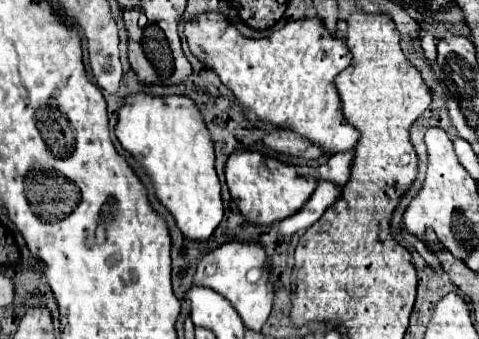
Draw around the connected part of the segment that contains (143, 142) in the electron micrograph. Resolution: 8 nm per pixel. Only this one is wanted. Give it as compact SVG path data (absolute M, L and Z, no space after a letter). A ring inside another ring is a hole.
M129 94L119 110L115 136L151 176L159 202L173 214L185 238L207 240L223 218L223 202L211 134L197 106L183 94Z

